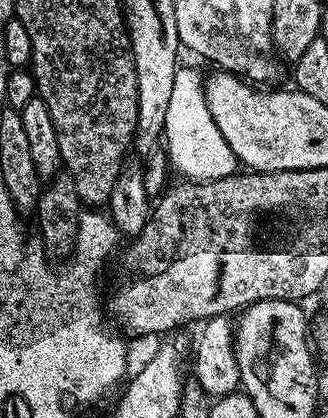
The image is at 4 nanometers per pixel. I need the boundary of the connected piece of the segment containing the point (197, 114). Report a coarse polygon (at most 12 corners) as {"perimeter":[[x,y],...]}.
{"perimeter":[[179,67],[164,148],[179,177],[231,175],[204,76]]}

